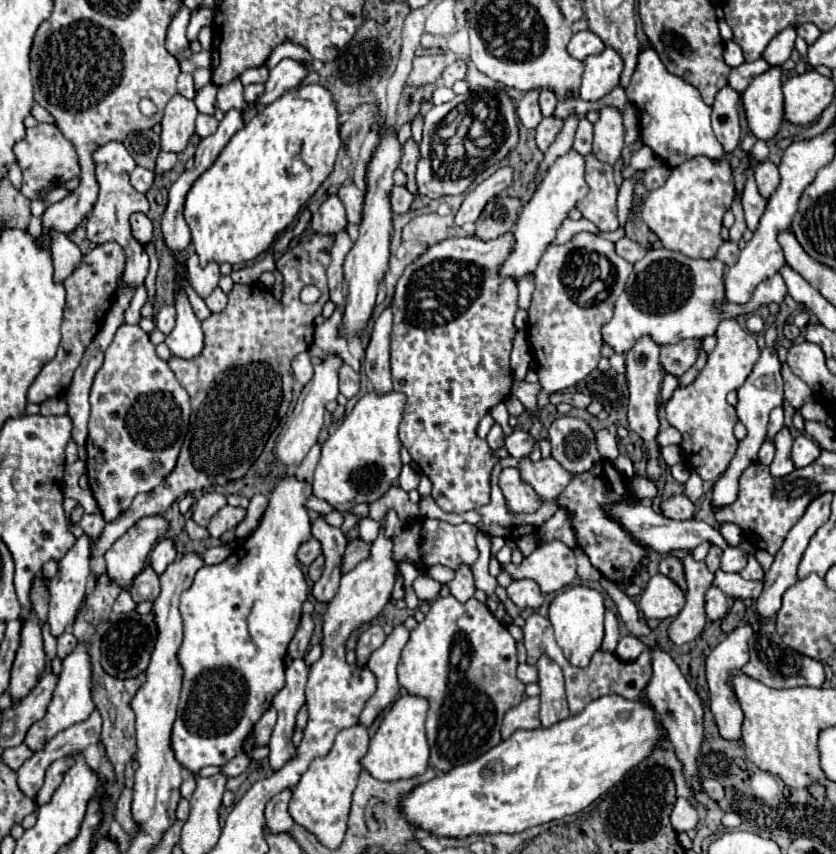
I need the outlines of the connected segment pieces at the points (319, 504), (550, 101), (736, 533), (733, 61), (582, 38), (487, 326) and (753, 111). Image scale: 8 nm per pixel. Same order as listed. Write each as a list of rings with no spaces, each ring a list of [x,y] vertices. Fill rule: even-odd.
[[[310,496],[310,500],[308,500],[308,504],[306,504],[310,510],[314,510],[314,512],[318,512],[318,514],[328,514],[328,512],[334,512],[334,508],[328,504],[328,502],[324,502],[324,500],[320,500],[320,498],[316,498],[316,496]]]
[[[542,90],[540,92],[540,110],[542,110],[542,116],[552,116],[554,114],[554,108],[556,108],[556,96],[554,96],[554,92],[550,92],[550,90]]]
[[[722,522],[720,524],[720,532],[726,538],[726,542],[732,544],[732,546],[742,540],[742,530],[738,526],[732,526],[732,522]]]
[[[726,42],[726,50],[724,50],[724,60],[730,68],[736,68],[740,64],[744,64],[744,54],[740,50],[740,46],[736,42]]]
[[[582,30],[582,32],[574,34],[570,44],[568,44],[568,52],[576,60],[584,60],[590,54],[600,54],[602,50],[604,50],[602,40],[594,32],[590,32],[590,30]]]
[[[504,234],[496,240],[480,240],[476,236],[442,240],[434,246],[430,246],[416,262],[412,262],[404,270],[404,274],[400,276],[400,280],[396,284],[396,290],[394,290],[394,298],[392,298],[394,328],[392,328],[392,352],[390,352],[390,356],[392,356],[390,358],[392,360],[392,382],[394,382],[396,392],[406,394],[406,406],[404,406],[398,438],[400,438],[402,446],[408,448],[412,460],[420,466],[420,470],[424,474],[428,474],[428,478],[432,480],[432,498],[436,500],[436,504],[444,512],[458,512],[458,514],[468,512],[468,510],[474,510],[474,508],[480,508],[480,506],[488,504],[488,500],[490,500],[490,470],[498,462],[498,458],[492,456],[492,450],[486,444],[486,440],[480,440],[476,436],[476,426],[478,426],[480,418],[490,412],[492,406],[496,406],[498,402],[504,402],[510,396],[510,386],[512,386],[512,380],[514,380],[512,370],[510,370],[510,352],[512,352],[512,340],[516,336],[514,314],[518,310],[518,306],[516,306],[518,290],[516,290],[514,280],[498,276],[498,266],[506,260],[508,252],[512,250],[512,244],[514,244],[512,234]]]
[[[770,66],[764,74],[758,74],[746,92],[742,104],[750,134],[760,140],[772,140],[782,122],[782,66]]]

